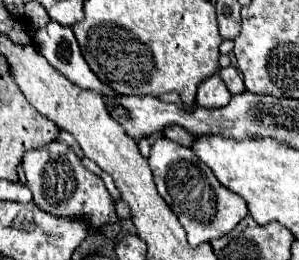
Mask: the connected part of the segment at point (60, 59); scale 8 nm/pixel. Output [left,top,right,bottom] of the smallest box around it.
[33,22,115,96]

